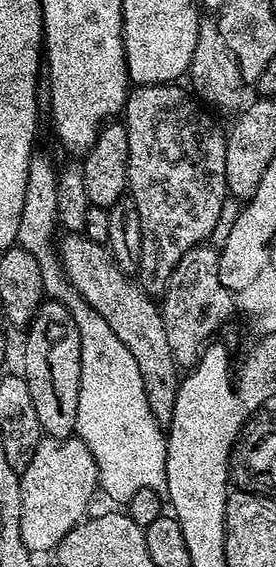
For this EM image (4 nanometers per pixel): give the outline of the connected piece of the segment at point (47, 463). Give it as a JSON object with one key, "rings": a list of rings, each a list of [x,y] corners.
{"rings":[[[76,436],[70,439],[57,439],[45,437],[37,446],[36,455],[28,468],[21,471],[19,482],[21,484],[21,539],[30,538],[30,542],[38,542],[38,534],[34,530],[46,530],[42,534],[42,546],[49,546],[52,551],[62,542],[62,538],[77,523],[87,517],[86,505],[90,502],[94,490],[99,489],[98,465],[88,448]]]}

